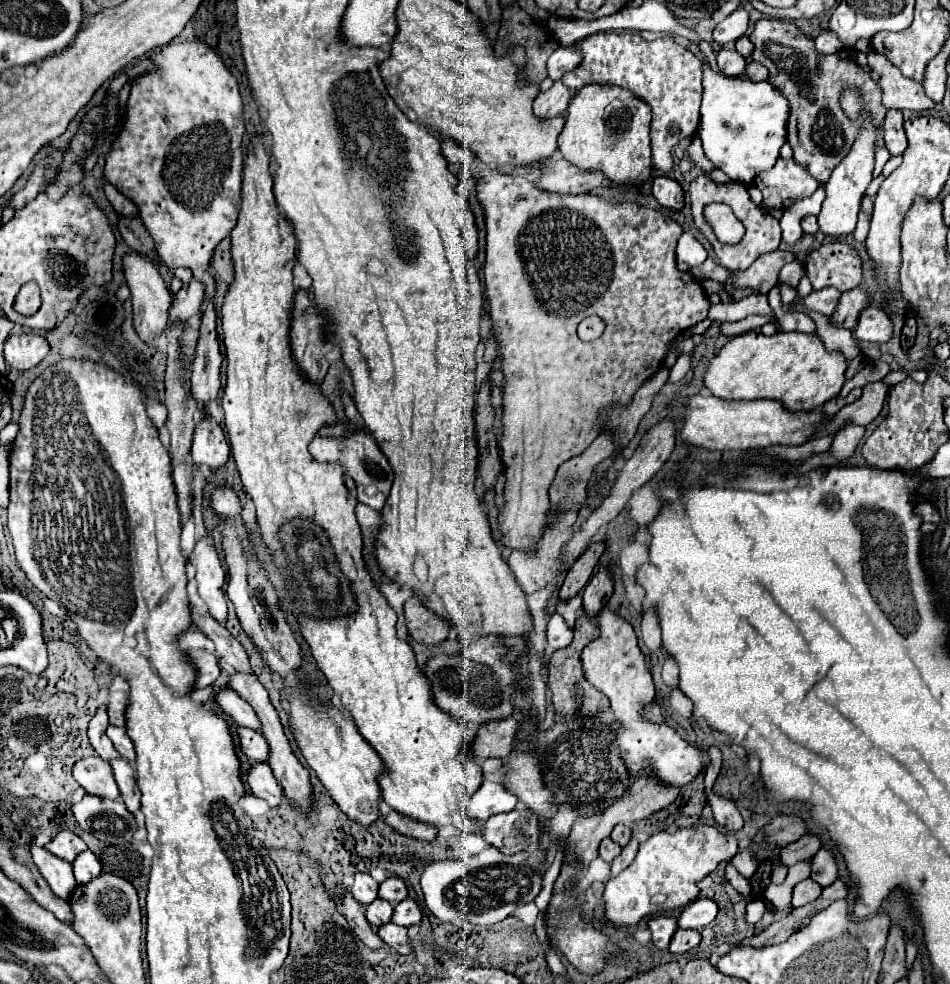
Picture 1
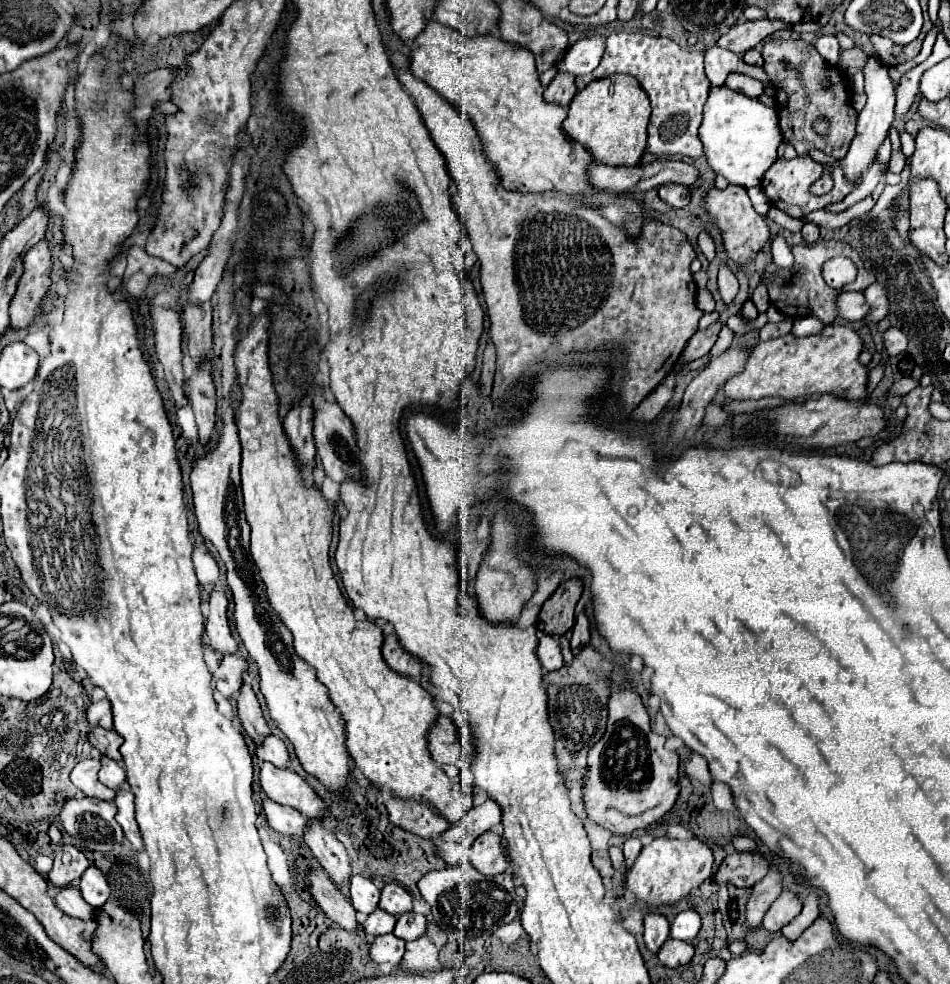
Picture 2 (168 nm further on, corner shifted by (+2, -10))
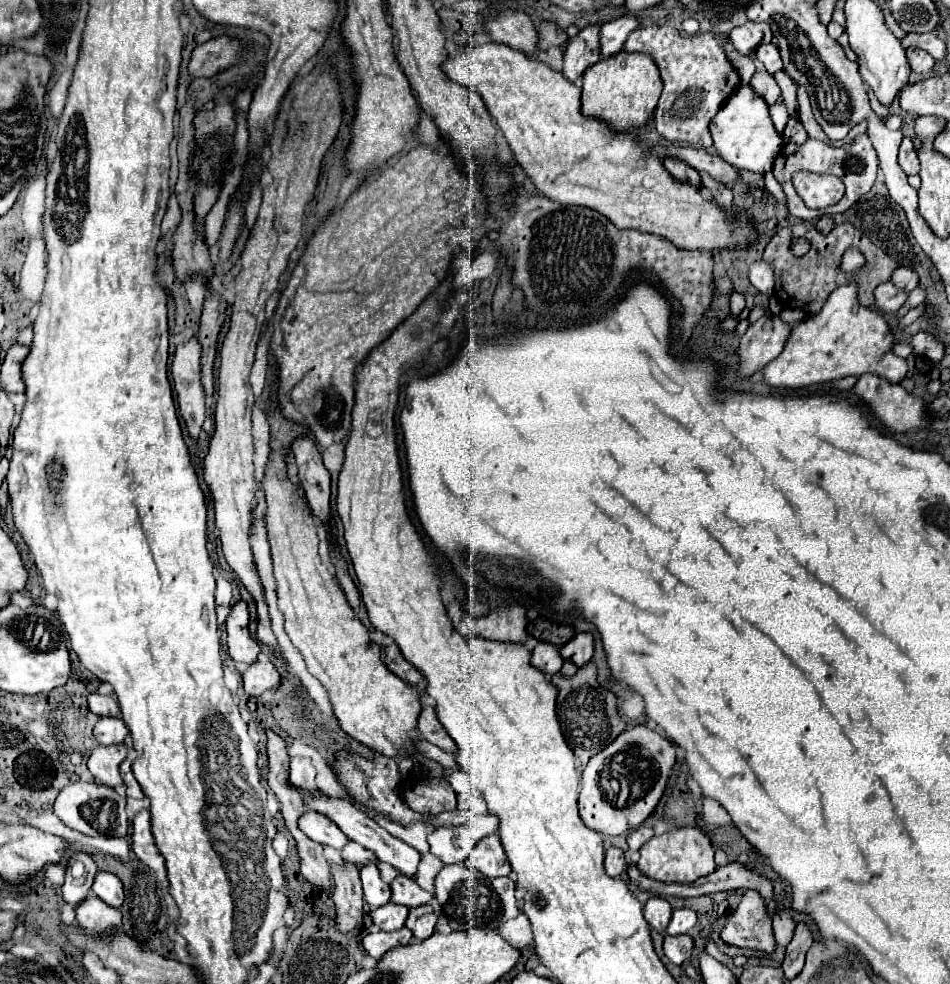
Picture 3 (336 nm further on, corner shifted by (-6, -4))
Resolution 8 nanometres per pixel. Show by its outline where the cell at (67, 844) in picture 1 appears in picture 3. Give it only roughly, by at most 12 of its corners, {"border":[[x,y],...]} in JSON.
{"border":[[88,853],[68,861],[62,895],[78,907],[88,897],[96,863]]}

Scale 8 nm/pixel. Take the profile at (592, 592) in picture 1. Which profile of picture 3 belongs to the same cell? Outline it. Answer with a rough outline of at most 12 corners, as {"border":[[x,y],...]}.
{"border":[[580,633],[564,647],[560,657],[576,667],[592,659],[594,643],[590,633]]}

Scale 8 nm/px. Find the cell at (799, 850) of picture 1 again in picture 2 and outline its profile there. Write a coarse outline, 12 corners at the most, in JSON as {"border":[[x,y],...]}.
{"border":[[778,869],[752,887],[746,923],[758,927],[782,893]]}

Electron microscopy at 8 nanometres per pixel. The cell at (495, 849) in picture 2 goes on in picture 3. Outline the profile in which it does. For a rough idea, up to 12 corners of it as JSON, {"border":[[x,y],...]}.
{"border":[[498,835],[476,843],[468,863],[486,877],[512,871]]}

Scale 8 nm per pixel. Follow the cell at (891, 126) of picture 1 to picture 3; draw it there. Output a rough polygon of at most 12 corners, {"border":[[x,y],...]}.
{"border":[[904,137],[898,163],[906,175],[918,175],[918,155],[912,139]]}

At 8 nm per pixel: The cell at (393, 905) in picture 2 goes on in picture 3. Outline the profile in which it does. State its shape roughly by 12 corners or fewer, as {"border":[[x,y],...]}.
{"border":[[398,875],[390,883],[392,901],[420,907],[432,899],[414,879]]}

